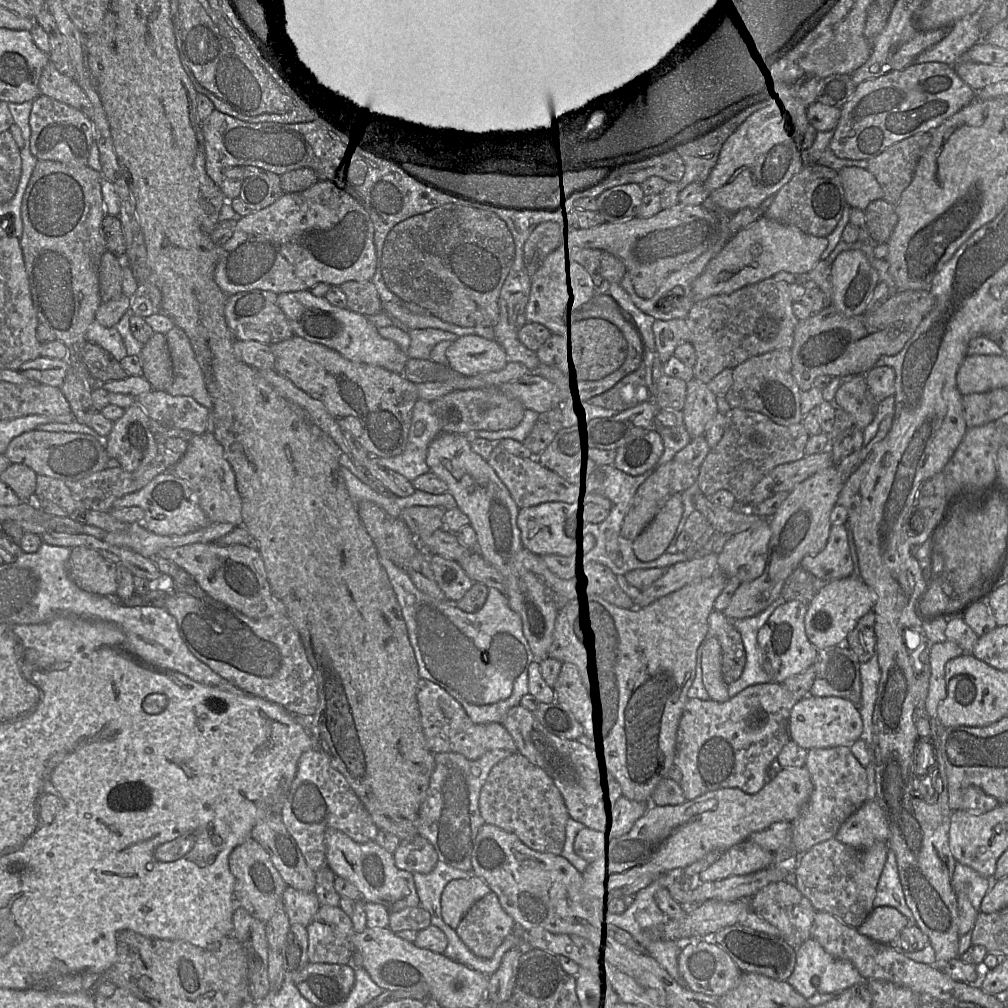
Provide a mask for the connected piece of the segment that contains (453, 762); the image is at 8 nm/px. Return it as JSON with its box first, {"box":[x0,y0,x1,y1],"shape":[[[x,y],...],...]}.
{"box":[412,750,526,976],"shape":[[[491,750],[477,760],[469,760],[462,754],[454,752],[434,754],[435,768],[417,820],[419,834],[432,844],[438,855],[438,862],[430,873],[412,873],[420,899],[420,906],[430,913],[431,924],[441,929],[448,939],[448,945],[443,954],[447,958],[466,965],[486,976],[490,976],[497,971],[503,956],[510,949],[526,947],[522,944],[520,932],[516,933],[515,938],[504,939],[491,958],[479,958],[462,942],[456,930],[447,925],[443,920],[441,897],[444,888],[450,881],[469,878],[473,875],[471,873],[471,857],[474,840],[479,828],[485,823],[479,810],[481,788],[491,769],[510,754],[511,752],[507,750]]]}

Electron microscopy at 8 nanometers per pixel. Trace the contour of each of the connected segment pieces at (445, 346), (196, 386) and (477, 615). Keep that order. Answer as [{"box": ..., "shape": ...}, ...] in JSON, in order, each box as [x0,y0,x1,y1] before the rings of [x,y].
[{"box":[429,334,507,376],"shape":[[[471,334],[437,343],[430,351],[429,359],[465,376],[498,371],[507,363],[496,340]]]},{"box":[165,326,213,410],"shape":[[[177,326],[165,336],[173,365],[173,382],[166,392],[175,396],[190,396],[211,410],[213,402],[188,336]]]},{"box":[379,555,534,723],"shape":[[[379,555],[379,561],[399,603],[420,678],[428,679],[446,690],[462,705],[474,723],[501,723],[507,711],[518,705],[520,698],[528,692],[527,668],[534,660],[522,633],[520,617],[508,606],[506,597],[499,590],[489,587],[483,606],[476,612],[467,613],[458,608],[455,602],[437,600],[418,590],[407,572],[390,559]]]}]

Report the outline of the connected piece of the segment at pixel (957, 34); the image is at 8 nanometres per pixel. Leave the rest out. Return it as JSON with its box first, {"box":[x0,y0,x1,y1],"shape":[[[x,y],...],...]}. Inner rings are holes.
{"box":[914,9,982,65],"shape":[[[982,9],[952,24],[946,29],[945,36],[920,53],[914,63],[939,62],[955,65],[967,50],[980,40],[981,11]]]}

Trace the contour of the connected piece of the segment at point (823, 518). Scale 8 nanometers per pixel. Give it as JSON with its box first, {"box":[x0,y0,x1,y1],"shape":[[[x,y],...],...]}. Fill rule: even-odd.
{"box":[723,465,845,618],"shape":[[[833,465],[816,472],[795,486],[778,511],[770,518],[772,534],[764,572],[753,581],[740,584],[723,611],[727,618],[749,618],[764,611],[781,596],[785,580],[800,566],[801,560],[808,555],[817,555],[825,548],[832,525],[830,515],[845,482],[837,466]]]}

